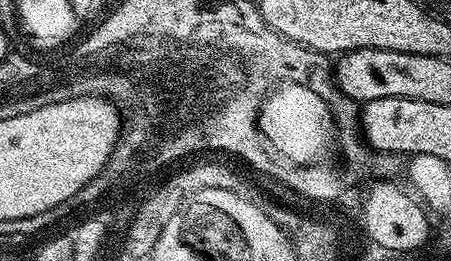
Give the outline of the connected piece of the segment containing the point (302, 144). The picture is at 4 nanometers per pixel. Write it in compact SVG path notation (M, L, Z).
M281 82L268 93L268 97L261 104L259 127L268 142L271 153L281 154L285 163L293 166L306 166L317 161L316 158L328 146L332 138L332 118L328 115L328 106L320 99L321 95L311 86L302 82Z

